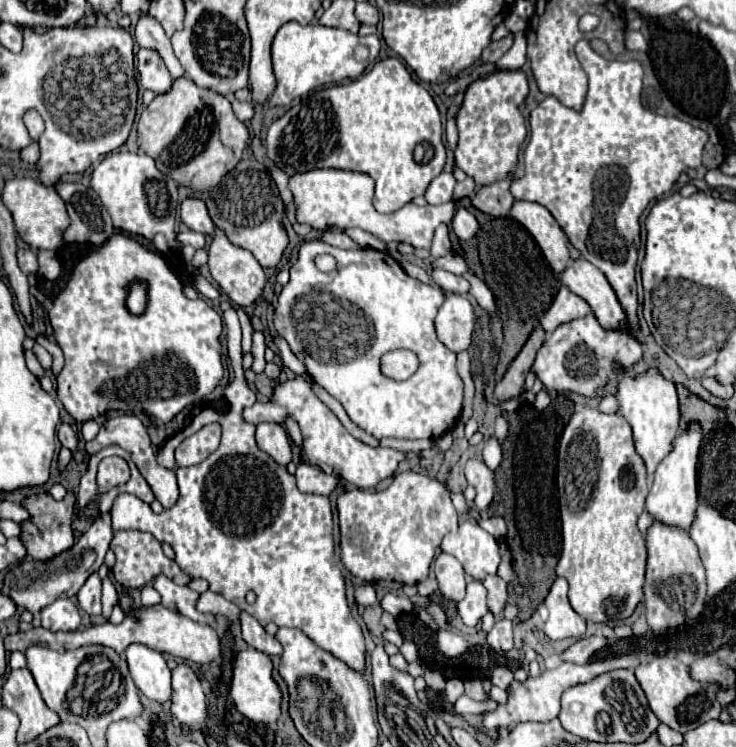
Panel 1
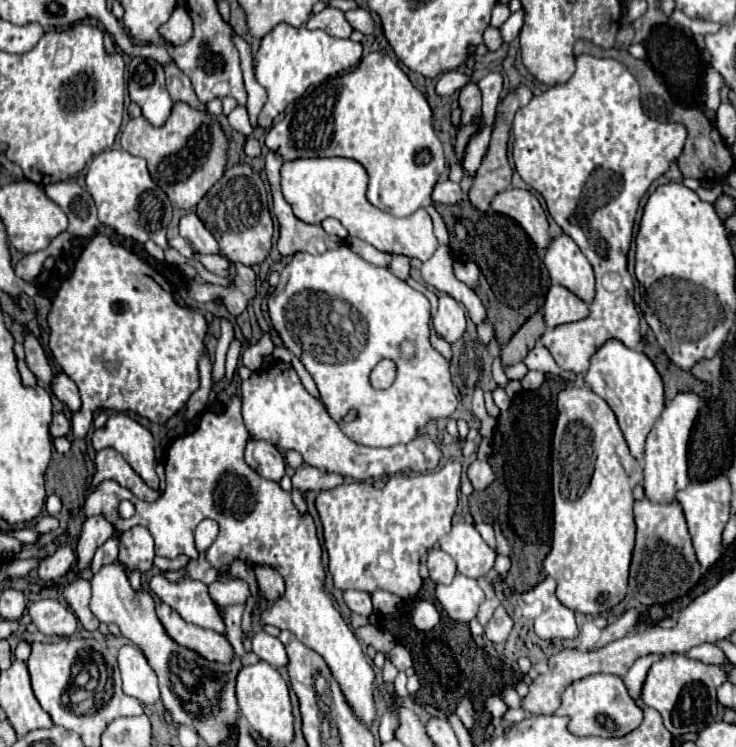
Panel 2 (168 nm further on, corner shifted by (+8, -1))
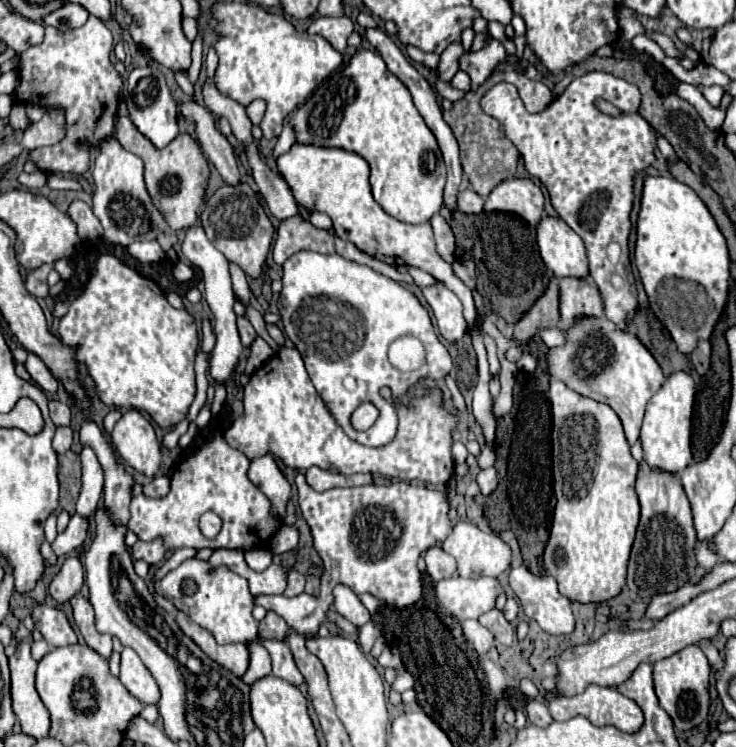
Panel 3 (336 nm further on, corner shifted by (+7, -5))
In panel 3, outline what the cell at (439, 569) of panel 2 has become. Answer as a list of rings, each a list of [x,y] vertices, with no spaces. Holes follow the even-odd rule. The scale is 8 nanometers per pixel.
[[[432,547],[426,551],[424,555],[426,559],[426,567],[428,567],[428,575],[434,579],[434,581],[440,581],[440,579],[448,579],[456,573],[456,559],[452,555],[448,555],[442,547]]]

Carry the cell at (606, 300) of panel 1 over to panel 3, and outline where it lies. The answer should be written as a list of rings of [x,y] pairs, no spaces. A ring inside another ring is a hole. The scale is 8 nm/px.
[[[544,217],[538,223],[536,239],[544,265],[556,277],[588,277],[588,259],[584,243],[562,219]]]

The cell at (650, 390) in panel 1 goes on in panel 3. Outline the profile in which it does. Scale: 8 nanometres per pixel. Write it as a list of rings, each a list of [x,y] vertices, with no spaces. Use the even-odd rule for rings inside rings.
[[[606,319],[578,321],[578,325],[570,329],[566,345],[548,351],[548,365],[550,375],[564,381],[576,393],[610,405],[624,425],[628,443],[634,445],[638,441],[646,405],[664,385],[664,375],[656,359],[636,335],[616,327]],[[598,369],[602,371],[598,373]]]

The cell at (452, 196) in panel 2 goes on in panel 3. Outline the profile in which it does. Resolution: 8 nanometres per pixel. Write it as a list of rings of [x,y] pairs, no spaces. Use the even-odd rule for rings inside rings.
[[[472,189],[460,191],[456,197],[456,209],[462,213],[480,213],[484,205],[484,199],[478,197],[478,193],[474,193]]]

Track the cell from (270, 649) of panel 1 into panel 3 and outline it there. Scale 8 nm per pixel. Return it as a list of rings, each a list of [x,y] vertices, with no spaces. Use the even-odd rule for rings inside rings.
[[[258,639],[260,645],[266,647],[266,651],[270,653],[272,659],[272,673],[292,685],[300,685],[304,683],[302,673],[298,671],[292,653],[288,649],[288,645],[284,641],[274,641],[274,639]]]

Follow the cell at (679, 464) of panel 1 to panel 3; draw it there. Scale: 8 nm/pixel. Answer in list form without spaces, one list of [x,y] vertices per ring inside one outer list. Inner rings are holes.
[[[674,373],[666,377],[662,389],[650,399],[646,407],[646,417],[640,433],[640,443],[644,449],[644,459],[650,467],[678,475],[692,463],[690,451],[690,427],[692,427],[692,413],[694,413],[694,397],[696,397],[696,383],[688,373]]]

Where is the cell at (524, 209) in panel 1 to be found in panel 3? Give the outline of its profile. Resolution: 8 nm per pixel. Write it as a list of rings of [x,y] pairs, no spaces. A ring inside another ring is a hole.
[[[506,179],[488,195],[484,211],[516,213],[536,227],[544,217],[544,195],[530,179]]]

